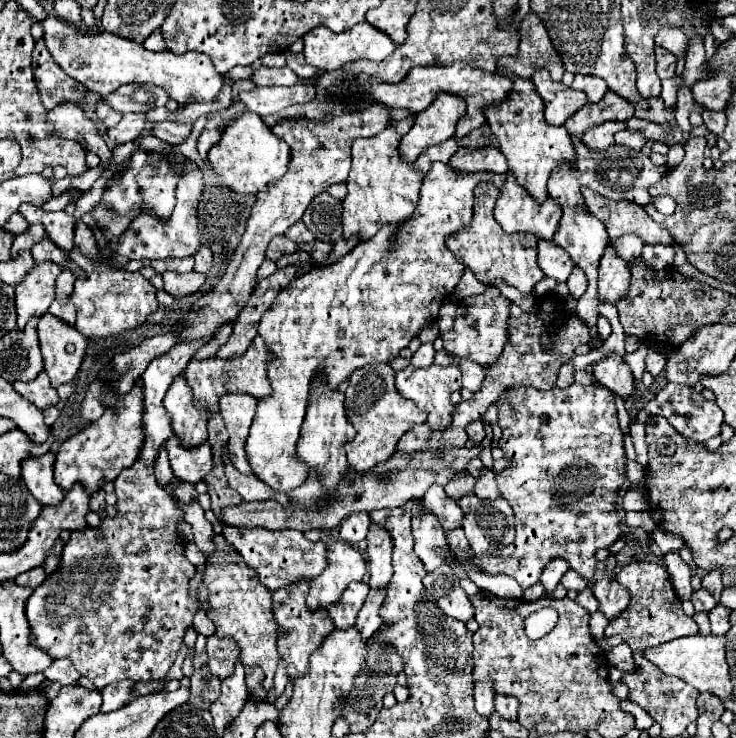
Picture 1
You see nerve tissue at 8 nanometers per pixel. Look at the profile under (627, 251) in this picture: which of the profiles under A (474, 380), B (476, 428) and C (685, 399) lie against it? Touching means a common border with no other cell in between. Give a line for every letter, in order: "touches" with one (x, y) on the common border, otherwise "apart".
A: apart
B: apart
C: apart

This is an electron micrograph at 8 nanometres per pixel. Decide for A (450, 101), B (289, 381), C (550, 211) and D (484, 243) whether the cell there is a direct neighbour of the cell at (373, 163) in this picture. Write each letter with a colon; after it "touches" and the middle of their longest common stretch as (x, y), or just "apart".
A: touches (400, 140)
B: touches (416, 204)
C: apart
D: apart

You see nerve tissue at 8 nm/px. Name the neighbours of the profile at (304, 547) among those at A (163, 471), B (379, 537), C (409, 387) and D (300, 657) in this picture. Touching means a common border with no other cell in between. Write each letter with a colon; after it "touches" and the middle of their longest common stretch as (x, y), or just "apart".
A: apart
B: apart
C: apart
D: touches (291, 584)

